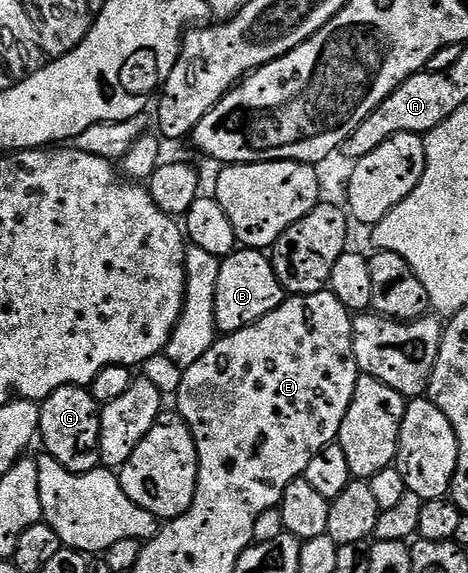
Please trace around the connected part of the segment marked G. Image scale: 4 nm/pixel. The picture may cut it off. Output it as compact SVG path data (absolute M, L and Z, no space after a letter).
M71 384L51 392L40 404L39 443L44 443L43 451L54 457L66 470L71 472L93 472L101 467L100 463L100 409L91 391L87 387Z

